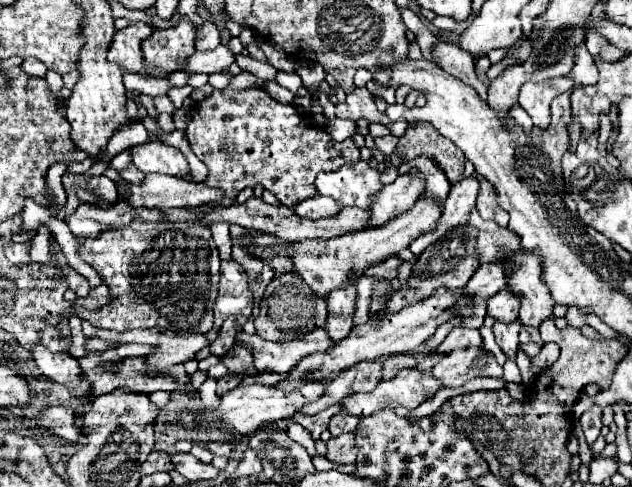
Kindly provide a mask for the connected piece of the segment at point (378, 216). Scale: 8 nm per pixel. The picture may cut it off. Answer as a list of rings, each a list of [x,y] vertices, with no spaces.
[[[417,171],[415,175],[399,175],[391,185],[385,185],[381,193],[373,197],[369,225],[381,227],[399,213],[409,211],[421,197],[423,189],[425,189],[423,173]]]

